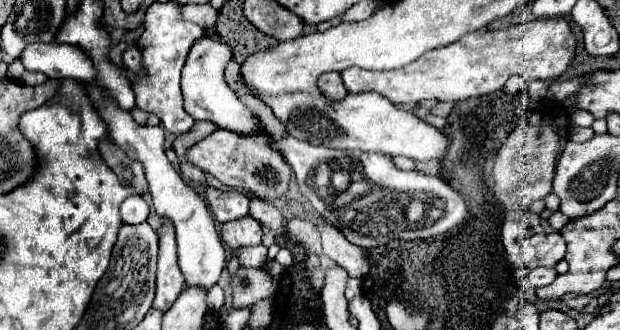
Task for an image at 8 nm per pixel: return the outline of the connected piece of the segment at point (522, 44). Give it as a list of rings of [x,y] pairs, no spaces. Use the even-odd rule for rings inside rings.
[[[548,18],[548,20],[534,20],[518,26],[510,26],[504,30],[478,30],[462,36],[462,40],[430,50],[416,58],[412,64],[406,64],[396,70],[384,70],[384,72],[374,72],[374,70],[362,70],[362,68],[346,68],[342,72],[344,86],[348,92],[378,92],[384,98],[388,98],[392,104],[414,104],[422,100],[438,100],[438,102],[460,102],[484,94],[492,94],[496,90],[502,90],[506,80],[514,74],[524,76],[526,80],[556,80],[562,76],[562,56],[570,56],[570,60],[576,56],[576,38],[570,30],[570,24],[566,18]]]

